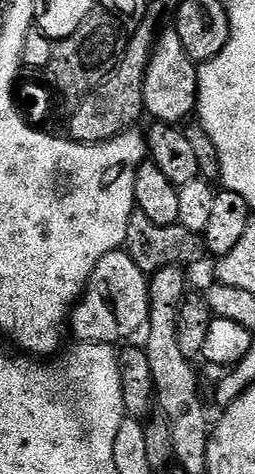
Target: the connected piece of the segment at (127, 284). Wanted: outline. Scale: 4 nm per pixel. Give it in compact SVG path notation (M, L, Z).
M115 249L109 255L105 255L101 259L101 263L97 263L97 267L87 281L87 286L83 288L82 296L75 302L69 318L70 336L72 333L75 336L74 340L79 343L118 346L118 341L133 336L138 329L140 332L146 326L150 306L148 274L143 273L142 269L137 267L137 264L123 249Z

